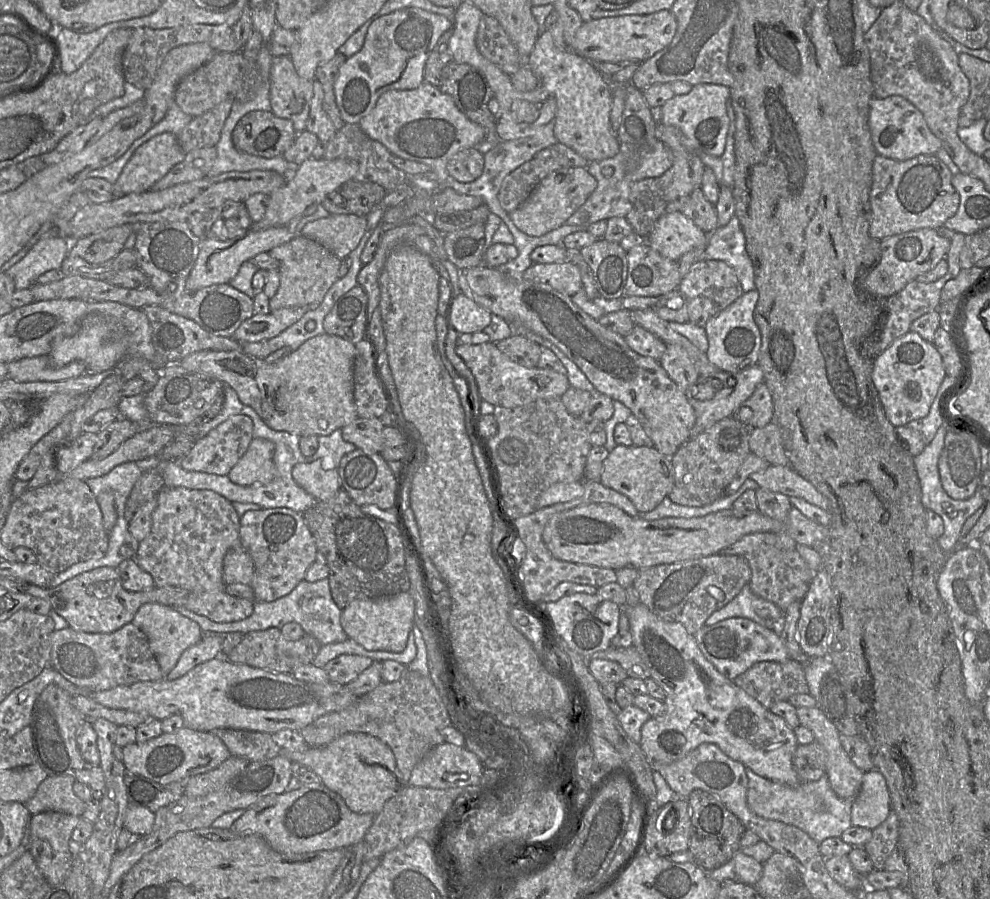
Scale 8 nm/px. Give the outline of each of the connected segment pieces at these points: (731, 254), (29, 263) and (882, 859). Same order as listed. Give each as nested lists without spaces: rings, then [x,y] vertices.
[[[737,216],[708,234],[703,260],[721,260],[733,268],[744,292],[755,290],[752,262],[746,252],[745,235]]]
[[[44,234],[27,254],[5,273],[15,284],[15,289],[29,289],[37,278],[50,270],[60,270],[70,250],[71,240],[56,234]]]
[[[891,809],[887,818],[872,830],[871,839],[864,845],[874,870],[883,870],[887,858],[898,848],[899,827],[896,812]]]

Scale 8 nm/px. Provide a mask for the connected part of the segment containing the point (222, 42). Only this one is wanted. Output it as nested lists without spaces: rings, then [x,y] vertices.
[[[187,24],[165,29],[135,28],[122,56],[125,81],[146,90],[152,84],[168,52],[175,47],[192,43],[206,43],[216,52],[239,52],[242,50],[228,24]]]

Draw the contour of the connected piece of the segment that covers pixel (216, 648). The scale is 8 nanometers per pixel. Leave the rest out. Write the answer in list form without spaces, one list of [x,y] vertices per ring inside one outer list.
[[[204,636],[196,644],[187,648],[173,669],[164,676],[168,680],[175,680],[199,664],[217,658],[221,655],[221,640],[216,636]]]

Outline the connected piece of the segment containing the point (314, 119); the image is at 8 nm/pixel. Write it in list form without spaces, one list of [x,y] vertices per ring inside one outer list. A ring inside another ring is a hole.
[[[313,79],[313,96],[311,98],[306,130],[315,134],[319,141],[327,143],[336,133],[336,129],[323,109],[324,92],[322,85]]]

